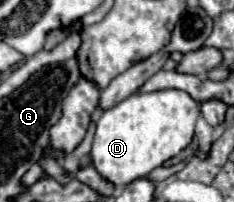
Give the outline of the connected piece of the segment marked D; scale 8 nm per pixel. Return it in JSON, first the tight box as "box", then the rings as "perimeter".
{"box":[92,90,200,186],"perimeter":[[[182,90],[138,92],[102,114],[92,144],[92,166],[114,186],[126,186],[184,150],[194,136],[200,104]]]}

